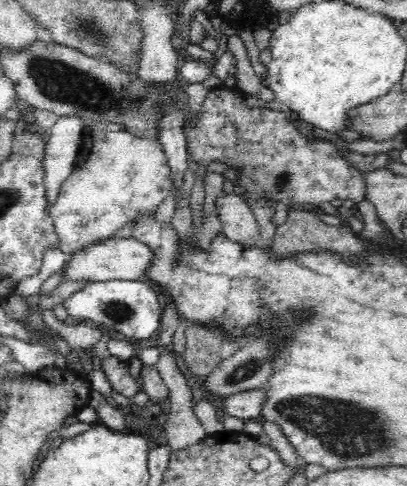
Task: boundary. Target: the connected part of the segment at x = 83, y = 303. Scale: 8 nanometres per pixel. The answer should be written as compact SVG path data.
M108 280L105 282L91 282L87 288L81 288L67 300L63 300L71 318L81 320L81 324L92 322L105 325L113 330L130 336L133 341L153 336L161 326L161 306L159 296L149 285L141 281Z

